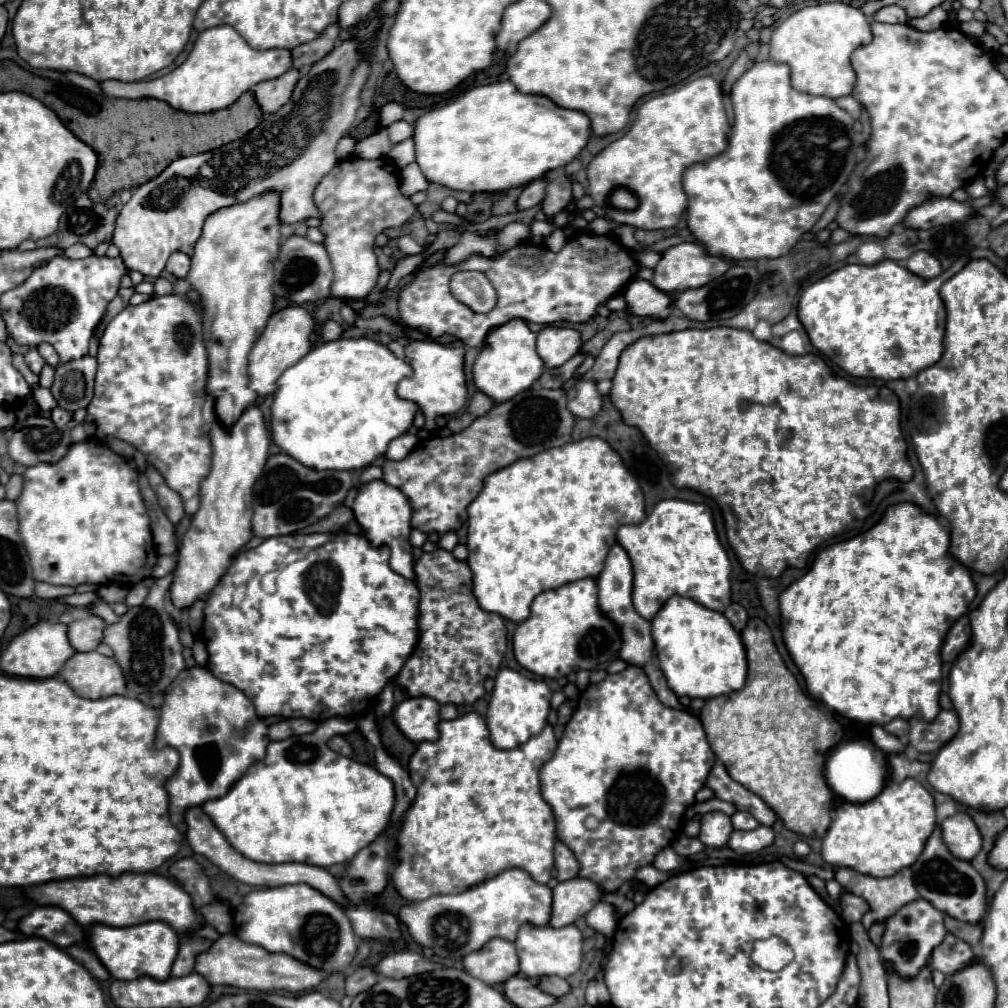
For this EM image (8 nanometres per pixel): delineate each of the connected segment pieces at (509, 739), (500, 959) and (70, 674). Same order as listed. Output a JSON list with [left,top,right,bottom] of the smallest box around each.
[[486,669,552,749],[462,939,518,985],[60,651,126,699]]

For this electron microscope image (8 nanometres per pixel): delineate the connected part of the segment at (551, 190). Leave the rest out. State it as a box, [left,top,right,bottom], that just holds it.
[542,177,572,219]

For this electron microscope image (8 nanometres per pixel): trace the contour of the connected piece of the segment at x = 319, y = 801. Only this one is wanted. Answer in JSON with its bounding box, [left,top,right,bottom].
[202,723,394,867]

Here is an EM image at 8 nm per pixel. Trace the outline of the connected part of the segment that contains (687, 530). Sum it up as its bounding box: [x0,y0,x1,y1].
[616,499,730,619]

